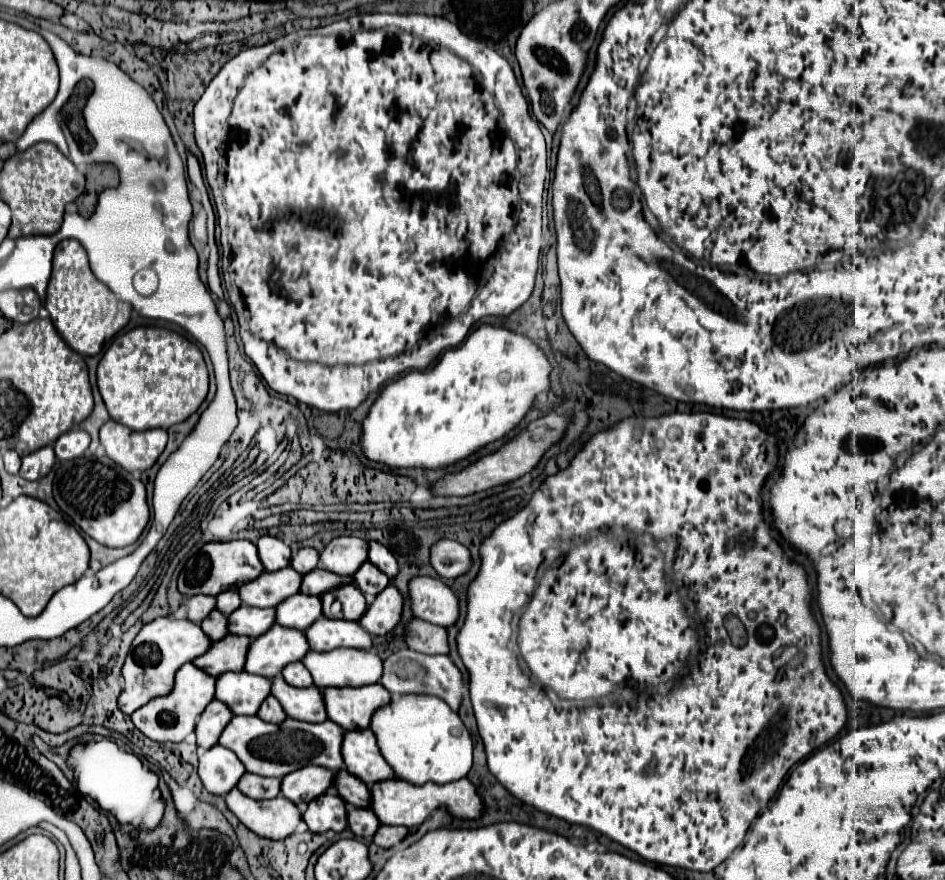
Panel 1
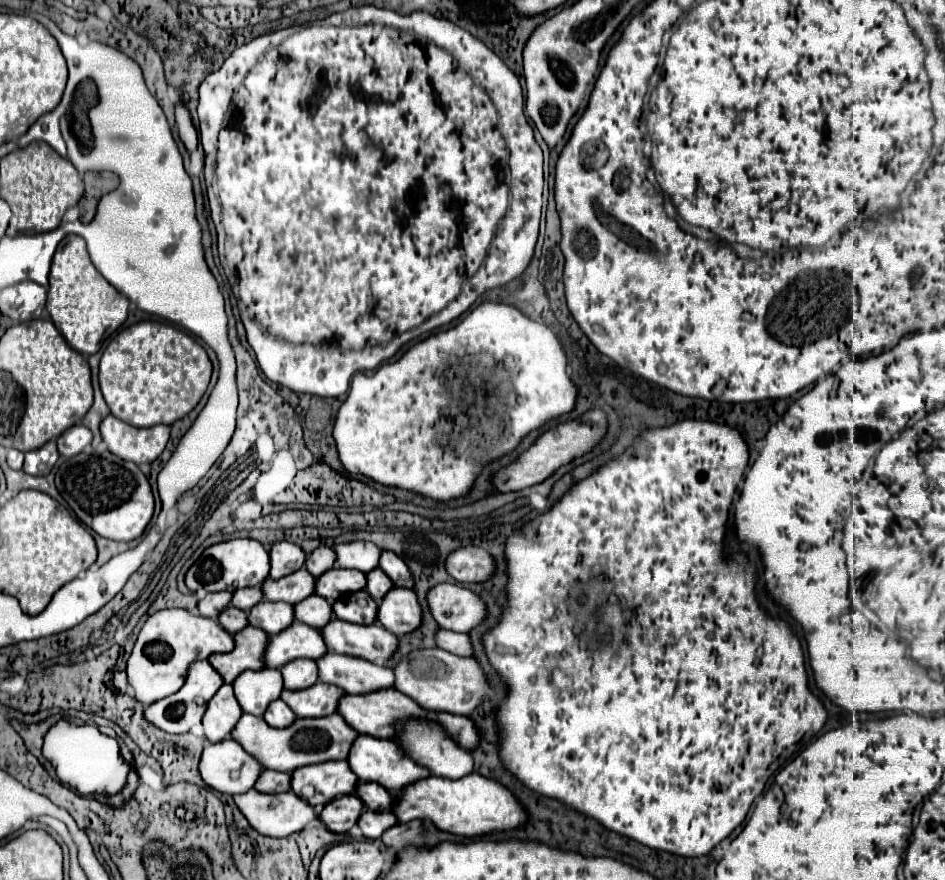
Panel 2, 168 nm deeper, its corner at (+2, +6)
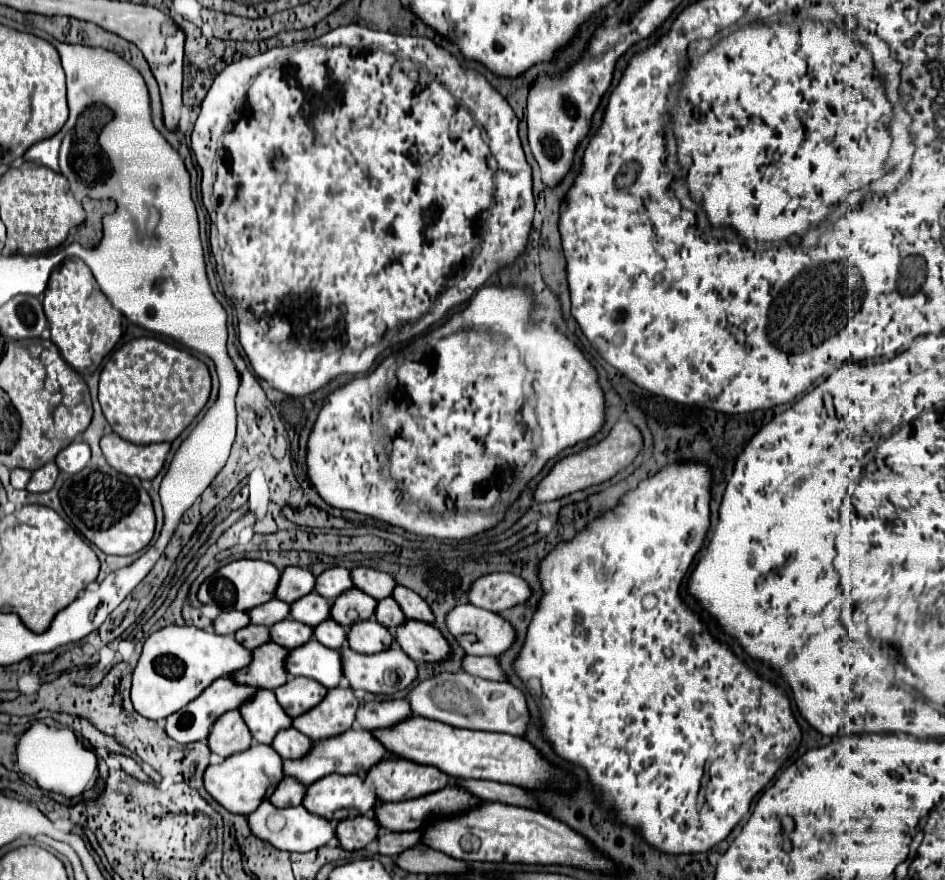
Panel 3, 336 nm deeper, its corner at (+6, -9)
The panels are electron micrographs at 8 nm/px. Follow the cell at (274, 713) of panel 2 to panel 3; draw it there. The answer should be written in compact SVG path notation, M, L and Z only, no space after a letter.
M294 727L280 731L272 743L272 747L282 755L282 759L302 759L310 753L312 745L314 741L310 741L304 733Z

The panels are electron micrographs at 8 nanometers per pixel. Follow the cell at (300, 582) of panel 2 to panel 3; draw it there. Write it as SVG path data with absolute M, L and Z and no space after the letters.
M310 593L290 605L292 619L302 621L312 627L316 627L316 623L330 619L330 607L332 607L332 603L318 593Z

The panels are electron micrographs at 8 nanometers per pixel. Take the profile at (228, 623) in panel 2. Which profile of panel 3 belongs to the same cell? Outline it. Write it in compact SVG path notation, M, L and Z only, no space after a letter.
M248 625L242 631L238 631L234 637L246 649L254 649L254 647L260 647L260 645L270 641L270 629L268 627L260 627L260 625Z

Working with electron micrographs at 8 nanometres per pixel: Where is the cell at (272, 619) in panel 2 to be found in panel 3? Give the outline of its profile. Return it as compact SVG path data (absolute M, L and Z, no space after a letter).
M286 619L286 621L276 623L270 633L272 633L274 643L286 649L294 649L294 647L302 647L302 643L308 643L312 639L314 627L294 621L294 619Z

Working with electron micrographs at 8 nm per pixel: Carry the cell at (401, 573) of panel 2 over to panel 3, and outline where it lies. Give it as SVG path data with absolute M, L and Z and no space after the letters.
M398 585L392 597L398 601L408 619L422 619L424 623L434 623L434 613L430 611L428 603L424 603L424 599L418 597L414 591Z

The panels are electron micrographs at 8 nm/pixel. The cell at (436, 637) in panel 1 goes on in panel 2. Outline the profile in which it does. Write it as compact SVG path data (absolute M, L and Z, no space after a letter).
M440 628L440 630L436 630L434 640L436 640L438 648L448 650L456 656L472 656L472 646L470 646L470 640L466 634L458 634L454 630Z

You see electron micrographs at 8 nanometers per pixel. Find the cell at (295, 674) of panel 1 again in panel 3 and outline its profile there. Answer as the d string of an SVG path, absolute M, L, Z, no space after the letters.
M290 679L290 683L274 689L280 707L290 717L300 717L302 713L310 711L324 699L326 693L328 689L314 683L314 679Z

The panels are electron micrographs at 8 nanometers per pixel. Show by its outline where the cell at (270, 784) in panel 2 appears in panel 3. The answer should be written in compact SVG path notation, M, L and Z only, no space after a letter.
M284 777L276 791L270 797L270 803L276 807L298 807L306 795L306 785L298 783L298 779Z

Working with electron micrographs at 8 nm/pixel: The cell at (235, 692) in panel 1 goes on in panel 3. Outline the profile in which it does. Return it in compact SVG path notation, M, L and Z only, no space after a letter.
M260 689L248 703L240 707L240 713L258 743L272 745L278 731L292 727L292 719L282 711L274 691Z

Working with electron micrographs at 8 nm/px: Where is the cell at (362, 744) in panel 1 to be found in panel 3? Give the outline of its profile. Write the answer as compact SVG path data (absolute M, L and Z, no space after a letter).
M400 757L384 759L374 765L366 775L382 801L406 801L440 791L450 783L450 777L430 765L420 765Z

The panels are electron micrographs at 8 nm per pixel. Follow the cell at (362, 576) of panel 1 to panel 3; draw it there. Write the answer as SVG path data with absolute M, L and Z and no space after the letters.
M388 597L388 599L382 599L378 601L378 609L376 609L376 621L382 623L384 627L388 627L390 631L394 631L394 627L398 627L398 623L404 623L406 617L400 609L400 605Z

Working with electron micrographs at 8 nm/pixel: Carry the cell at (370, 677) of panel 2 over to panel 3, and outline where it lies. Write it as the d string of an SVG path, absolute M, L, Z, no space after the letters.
M394 699L368 703L368 707L362 703L356 715L356 723L366 731L376 731L398 725L400 721L406 721L410 717L414 717L414 713L410 711L410 703L406 703L406 699Z

